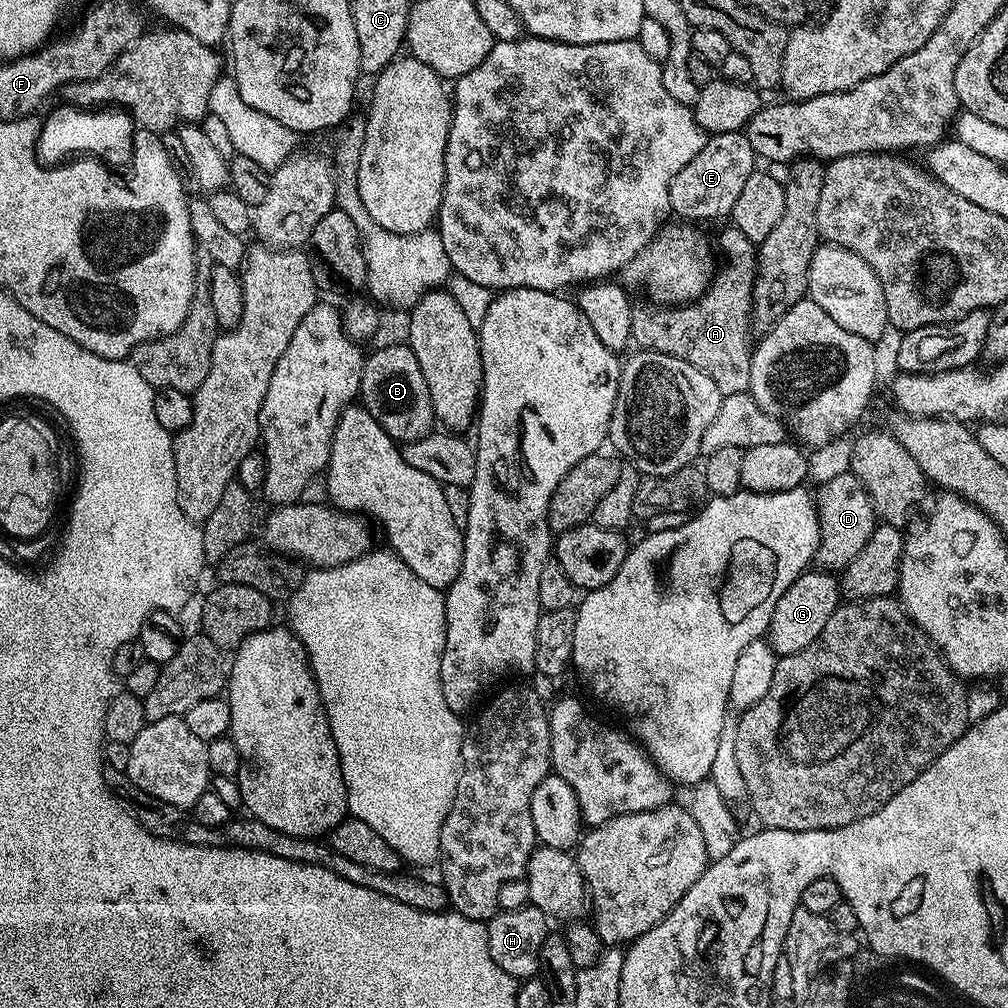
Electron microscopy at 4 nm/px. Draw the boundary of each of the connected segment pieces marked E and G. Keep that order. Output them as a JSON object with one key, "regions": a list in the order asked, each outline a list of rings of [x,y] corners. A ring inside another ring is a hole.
{"regions":[[[[743,131],[709,135],[702,150],[698,150],[693,160],[678,170],[674,182],[670,182],[671,215],[684,222],[731,217],[734,202],[738,202],[750,174],[757,171],[757,168],[756,151],[754,146],[750,146],[750,138]]],[[[809,570],[799,578],[778,598],[778,606],[774,606],[774,614],[770,618],[770,626],[766,633],[768,645],[775,650],[777,657],[798,654],[798,650],[806,650],[818,634],[822,634],[826,621],[834,610],[842,603],[840,581],[831,571]]]]}

